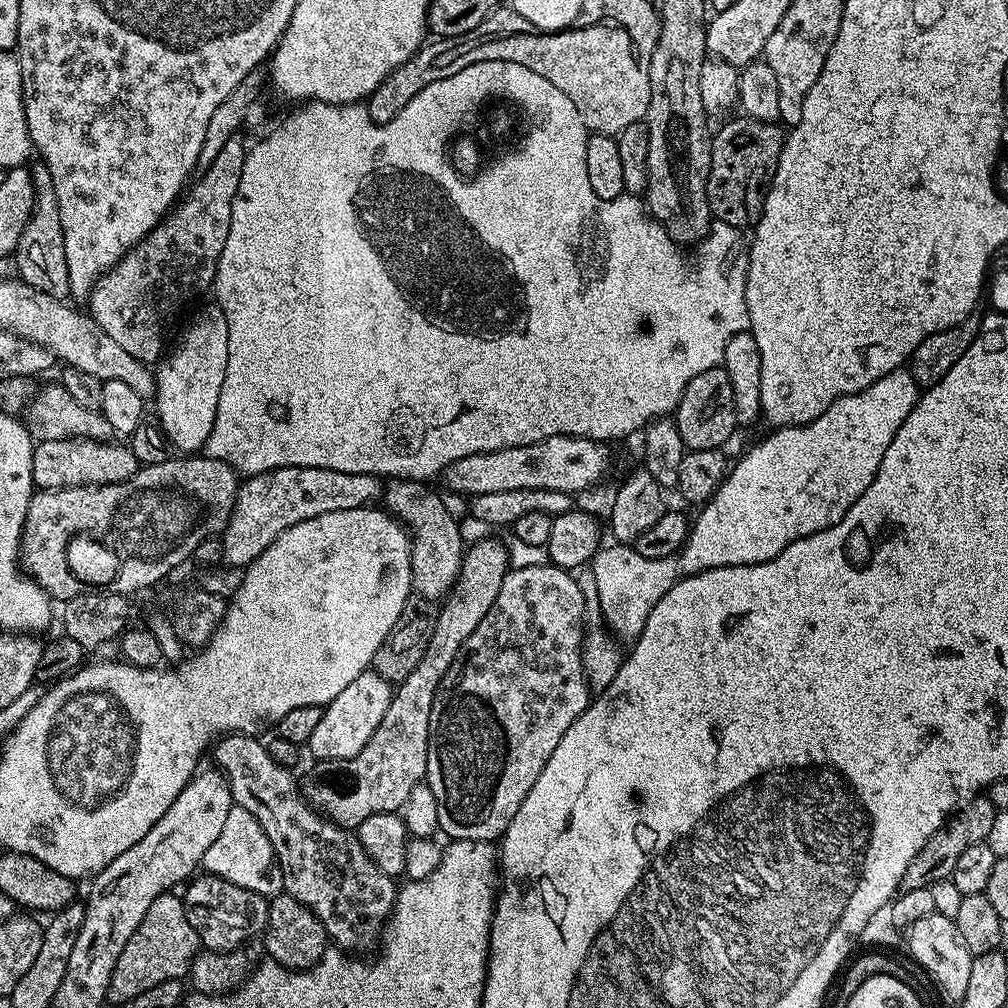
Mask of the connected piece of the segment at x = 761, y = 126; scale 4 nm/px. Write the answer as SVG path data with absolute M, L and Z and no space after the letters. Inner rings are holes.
M743 114L737 116L737 120L725 119L725 124L717 132L715 129L712 136L706 194L716 220L741 230L752 230L764 209L766 194L780 161L786 132L779 123L770 120L755 120L752 116Z

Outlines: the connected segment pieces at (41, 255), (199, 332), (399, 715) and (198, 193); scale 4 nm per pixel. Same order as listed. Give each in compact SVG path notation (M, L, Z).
M42 162L31 165L30 171L36 201L14 253L16 268L20 271L17 273L19 279L34 286L34 290L50 294L50 298L55 300L64 300L70 293L70 270L66 266L66 242L62 234L62 218L58 210L58 198L54 194L54 182L50 178L50 170Z
M211 307L185 330L176 349L173 352L171 349L163 357L162 363L154 372L155 419L167 433L173 449L180 451L181 448L181 453L184 454L199 453L207 443L210 430L214 428L214 414L218 414L218 394L222 394L222 378L226 378L228 320L220 307Z
M480 540L464 553L460 576L451 592L439 605L440 613L434 616L434 634L430 634L430 646L426 654L414 666L404 680L395 685L392 701L378 722L378 730L349 760L317 760L312 772L302 776L302 791L305 800L316 811L333 820L342 828L355 830L370 814L383 812L399 813L402 802L410 798L410 790L421 783L428 774L428 739L430 738L430 710L434 706L434 694L450 670L458 650L474 634L474 629L486 610L494 606L498 590L510 571L507 547L496 540Z
M239 135L229 138L209 168L199 173L200 181L187 189L186 195L175 205L174 211L165 216L150 235L144 237L133 248L129 248L128 253L120 259L120 263L96 281L91 296L87 297L86 304L89 304L87 307L92 319L98 322L98 326L102 326L102 330L106 330L106 334L110 334L110 338L114 338L114 342L118 342L118 346L126 349L126 354L131 354L144 364L155 365L165 355L164 335L167 334L172 319L191 300L198 299L207 288L209 291L213 287L218 258L222 258L226 234L230 234L232 203L238 190L238 178L242 178L246 144L244 148L240 139Z

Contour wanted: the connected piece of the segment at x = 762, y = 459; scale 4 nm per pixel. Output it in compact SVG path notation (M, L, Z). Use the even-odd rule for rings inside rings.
M907 367L896 368L890 374L878 378L878 382L874 382L866 390L857 392L855 396L838 397L822 415L811 420L809 424L794 424L791 428L777 428L769 431L770 434L765 440L758 441L737 464L735 461L729 467L728 474L718 486L716 493L699 509L699 512L701 511L700 517L691 521L688 541L685 542L678 553L681 573L705 572L711 568L738 566L739 564L761 564L778 554L782 554L782 550L786 550L786 546L790 542L794 542L798 538L806 538L810 534L818 534L822 530L834 526L848 513L850 506L854 506L854 502L858 502L858 498L862 498L866 486L870 486L870 482L874 482L874 478L878 474L878 466L882 466L882 458L886 454L894 434L902 426L902 422L906 422L910 410L914 410L914 406L921 395L921 385L917 384L916 379L912 377L911 371Z

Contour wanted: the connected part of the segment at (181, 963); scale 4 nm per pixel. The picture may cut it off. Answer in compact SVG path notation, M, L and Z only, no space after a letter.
M173 894L154 898L138 930L130 934L130 942L126 942L122 958L118 958L118 966L114 966L112 984L108 987L108 1000L113 1005L130 1002L130 998L138 998L138 994L143 994L161 982L187 977L192 960L201 948L200 936L194 926L190 926L190 918L186 918L183 899Z

